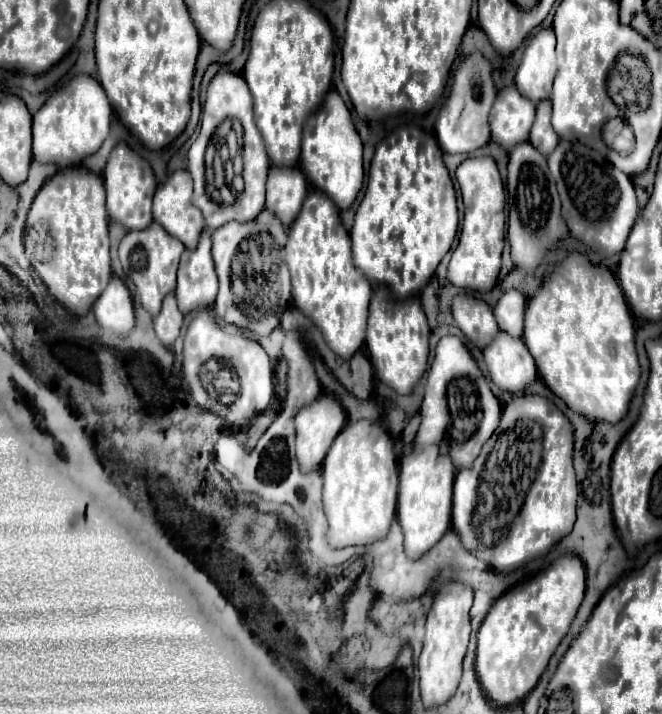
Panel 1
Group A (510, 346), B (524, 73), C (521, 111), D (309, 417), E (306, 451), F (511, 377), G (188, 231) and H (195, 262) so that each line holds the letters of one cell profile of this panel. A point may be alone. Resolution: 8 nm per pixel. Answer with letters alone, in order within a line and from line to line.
A F
B
C
D E
G
H

